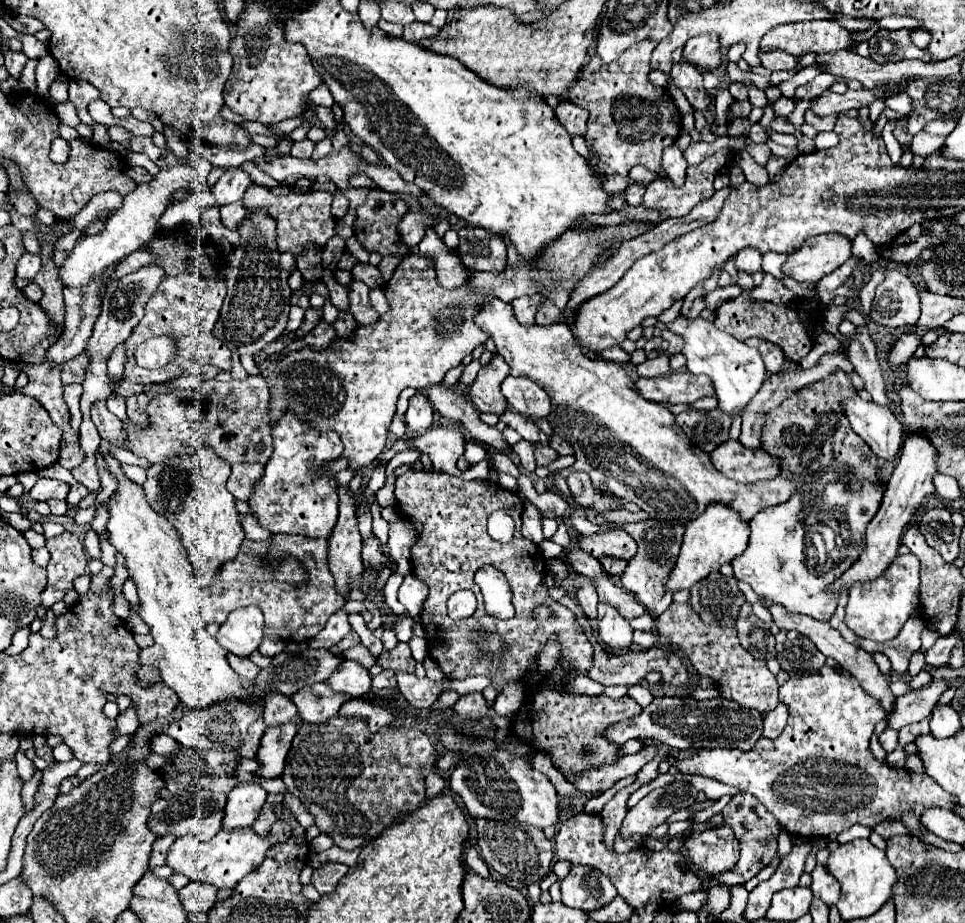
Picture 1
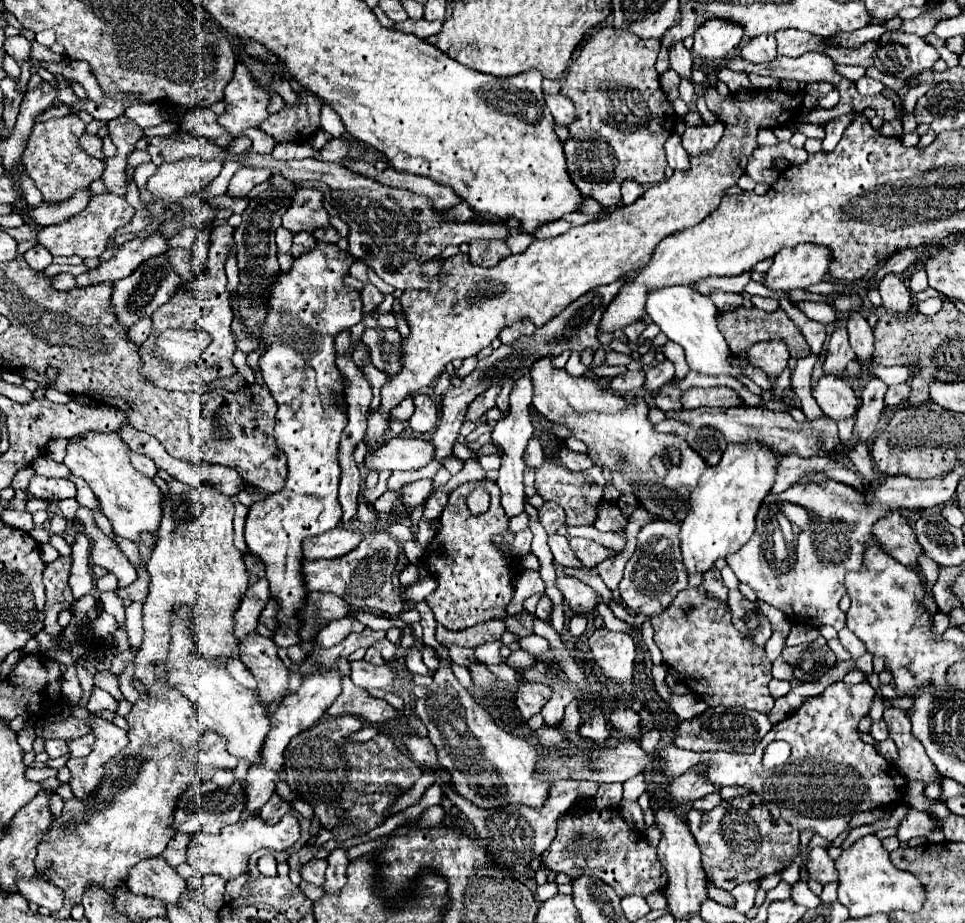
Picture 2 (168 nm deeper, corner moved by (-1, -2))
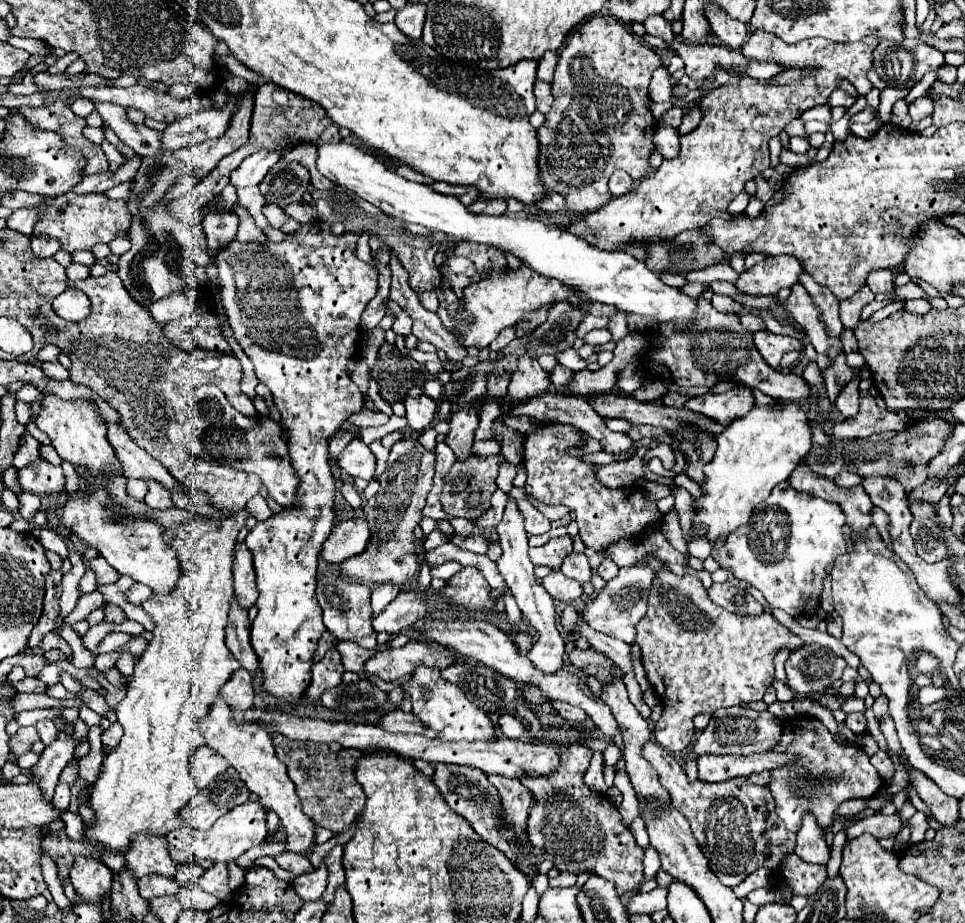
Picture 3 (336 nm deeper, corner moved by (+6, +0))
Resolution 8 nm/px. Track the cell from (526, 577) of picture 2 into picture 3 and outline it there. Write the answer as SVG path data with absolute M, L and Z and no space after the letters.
M553 570L549 576L545 576L543 588L551 594L551 598L565 602L565 604L579 600L579 596L583 594L583 586L579 582L567 578L561 570Z

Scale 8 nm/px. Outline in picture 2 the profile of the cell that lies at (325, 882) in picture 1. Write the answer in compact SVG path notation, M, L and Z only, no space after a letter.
M314 858L314 860L310 860L310 862L306 862L306 864L300 866L300 874L302 874L302 878L304 878L306 882L312 882L312 884L316 884L316 886L322 886L322 884L324 884L326 866L328 866L326 860Z

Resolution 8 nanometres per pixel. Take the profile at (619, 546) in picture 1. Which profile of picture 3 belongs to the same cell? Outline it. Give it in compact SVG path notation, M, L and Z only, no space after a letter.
M569 536L553 538L547 544L539 548L529 548L531 562L535 566L551 566L551 568L561 568L563 560L573 552L573 540Z

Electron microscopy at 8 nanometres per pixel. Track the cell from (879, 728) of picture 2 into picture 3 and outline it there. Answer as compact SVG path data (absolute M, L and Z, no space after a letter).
M847 714L845 724L847 724L849 730L853 730L859 736L863 736L867 732L867 720L865 720L863 714Z

